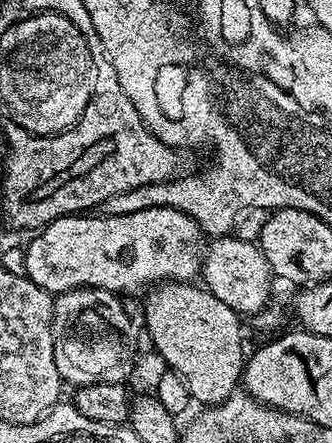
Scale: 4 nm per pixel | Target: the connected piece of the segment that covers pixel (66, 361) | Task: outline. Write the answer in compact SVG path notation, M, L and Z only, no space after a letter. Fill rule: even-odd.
M91 286L66 290L54 298L54 359L63 383L77 388L127 381L136 359L136 329L122 302L119 295Z

